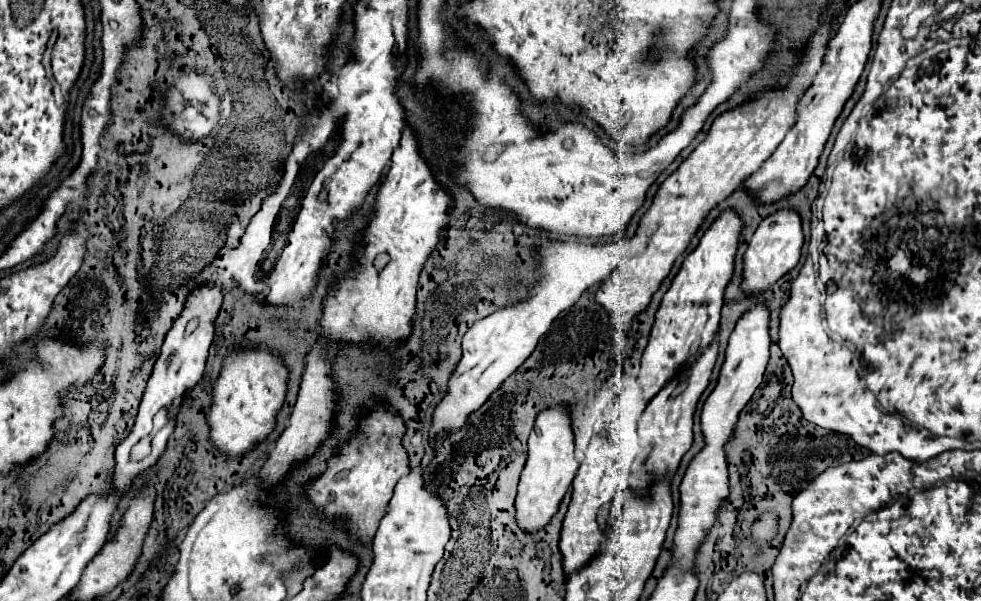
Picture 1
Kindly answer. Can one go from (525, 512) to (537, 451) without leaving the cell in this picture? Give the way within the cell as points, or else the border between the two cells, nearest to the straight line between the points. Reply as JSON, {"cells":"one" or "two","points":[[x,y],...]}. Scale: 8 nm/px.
{"cells":"one","points":[[532,482]]}

